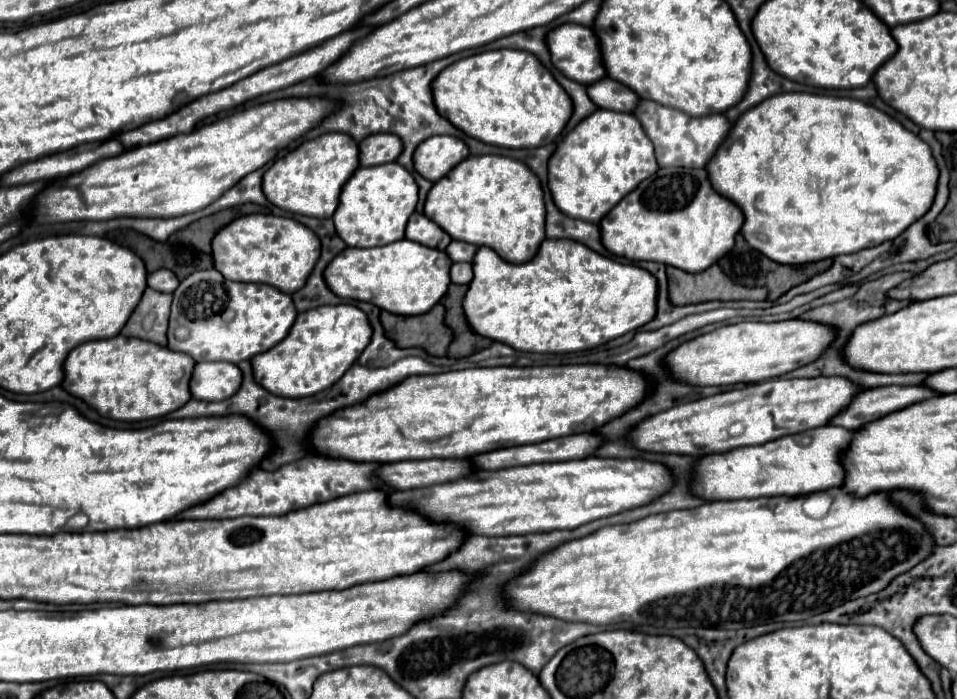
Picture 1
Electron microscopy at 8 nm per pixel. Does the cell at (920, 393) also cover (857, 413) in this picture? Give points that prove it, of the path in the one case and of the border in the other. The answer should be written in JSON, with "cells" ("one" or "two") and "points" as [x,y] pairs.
{"cells":"one","points":[[888,403]]}

